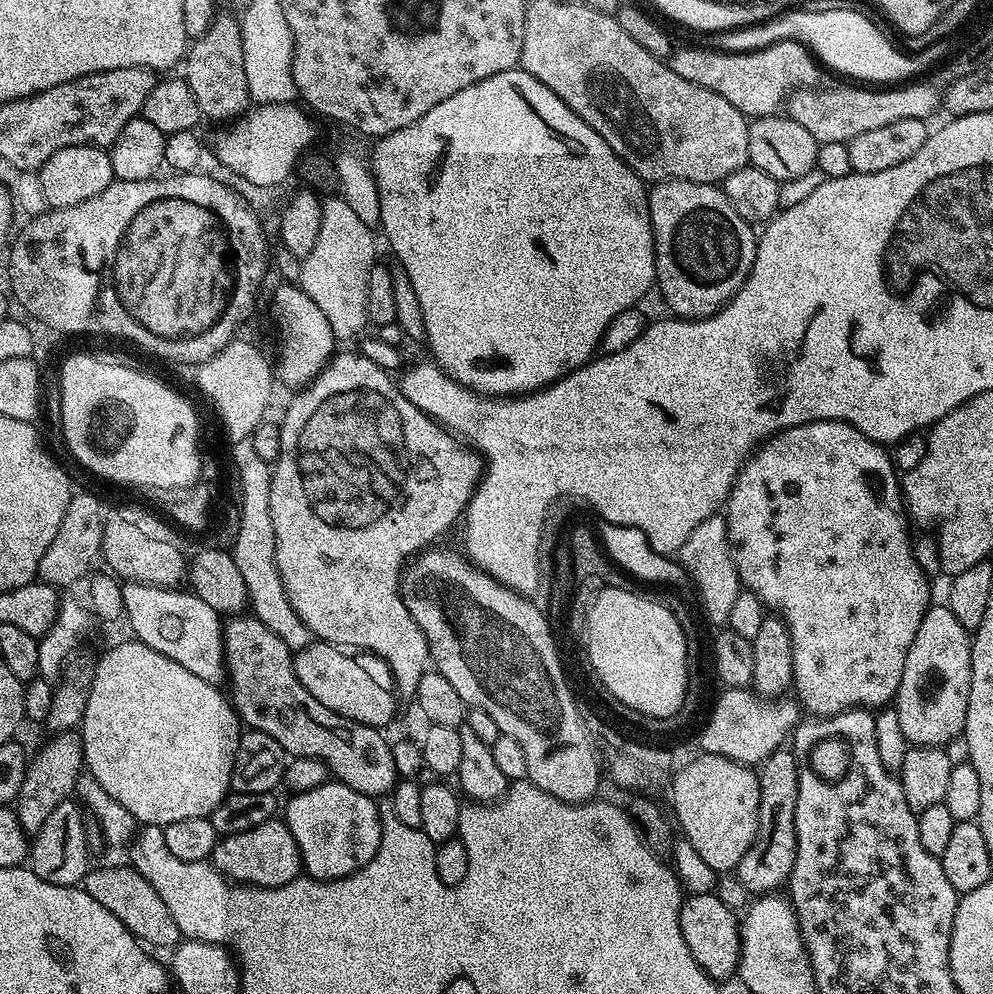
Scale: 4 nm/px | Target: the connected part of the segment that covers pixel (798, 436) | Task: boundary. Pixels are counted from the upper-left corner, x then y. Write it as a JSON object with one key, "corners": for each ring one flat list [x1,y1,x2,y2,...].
{"corners":[[815,420,809,424,799,424,769,436,745,460,726,501,726,519,728,522,728,543,732,545,734,566,740,575,741,585,763,602,765,609,779,615,784,621,792,643,792,683,794,696,801,709,813,717,833,716,845,712,847,708,876,710,887,705,893,699,902,682,902,666,906,666,906,654,922,618,928,613,929,577,915,561,913,537,908,537,909,517,904,507,902,484,898,479,895,464,889,449,876,444,866,434,862,434,854,425,845,420]]}

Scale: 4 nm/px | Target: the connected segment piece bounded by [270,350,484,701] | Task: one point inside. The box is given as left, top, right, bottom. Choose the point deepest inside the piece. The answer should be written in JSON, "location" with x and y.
{"location":[364,479]}

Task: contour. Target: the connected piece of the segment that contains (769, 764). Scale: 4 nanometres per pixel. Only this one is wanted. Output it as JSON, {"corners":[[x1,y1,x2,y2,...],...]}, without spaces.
{"corners":[[781,746,771,752,759,765,760,778,760,825,755,842,742,854,742,862,734,870,735,879,740,880,748,894,772,894,787,885,790,874,794,870,796,857,796,807,798,806,798,766,795,751]]}

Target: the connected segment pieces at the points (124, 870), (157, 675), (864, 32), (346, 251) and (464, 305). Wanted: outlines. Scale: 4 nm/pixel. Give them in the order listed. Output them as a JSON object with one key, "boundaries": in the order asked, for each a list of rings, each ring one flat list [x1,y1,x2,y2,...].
{"boundaries":[[[108,866,106,868,93,867,89,869,82,881,84,892,90,894,94,902,101,903,106,910,110,910,119,921,130,930,141,943,155,948,173,949,180,944,182,937,178,924,170,915,166,902,162,901,158,892,131,866]],[[127,638,121,644,116,644,100,661,95,661,92,674,92,685,90,686,90,698,86,702,86,714,84,722,78,729,78,735,84,741,84,766,93,780,114,798,114,802,122,802,130,814,141,825,158,824,166,825,170,822,179,822,181,818,198,818,199,816,211,817,212,812,222,802,230,791,232,783,232,771,234,770,234,754,238,754,238,742,242,731,242,721,236,714,232,701,227,695,219,691,217,685,210,682,202,682,198,674,190,674,186,666,174,662,174,658,166,658,166,654,158,654,158,650,150,650,141,640]],[[850,7,842,10,827,10,821,13,785,12,764,21,764,23,733,28,731,31,711,33,710,44,711,47,721,52,756,52,760,48,777,44,779,40,796,40,799,44,804,45,821,65,827,66,829,64,834,71,841,72,844,76,853,76,856,79,853,81,871,82,876,86,892,86,897,82,908,82,928,72,924,64,920,64,920,60,924,60,924,56,920,55,919,59,904,59,904,56,897,55,896,52,892,51,892,48,888,47,888,44,885,44,882,28,879,28,870,17,863,16,862,13,856,11,855,7]],[[333,194,321,201,322,225,314,250,303,257,299,285,321,307,337,341,359,337,369,318,366,310,366,287,370,270,377,263,375,233,359,221,343,197]],[[511,68,502,74,482,78,482,82,466,86,466,90,458,90,458,94,446,98,446,102,438,102,434,110,426,110,418,122,410,122,410,126,402,126,402,130,379,137,373,144,376,145,370,155,370,167,380,195,379,227,384,228,384,236,396,255,395,263,404,269,410,286,414,286,422,310,424,340,432,351,431,359,464,388,482,396,523,396,547,388,593,359,606,326,610,326,622,310,637,307,651,288,653,291,656,241,645,181,586,121,578,118,550,86,523,68]]]}

